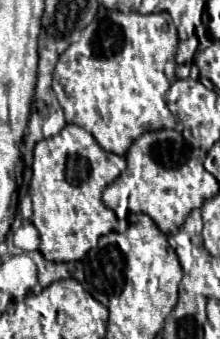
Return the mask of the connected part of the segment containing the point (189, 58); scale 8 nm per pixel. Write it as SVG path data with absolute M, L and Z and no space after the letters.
M195 35L180 41L175 56L176 64L191 64L197 51L199 41Z

